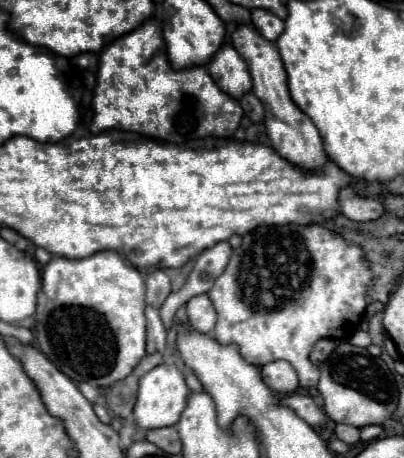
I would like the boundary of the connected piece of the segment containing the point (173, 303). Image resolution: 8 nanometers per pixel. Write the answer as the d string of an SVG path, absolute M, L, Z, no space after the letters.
M222 241L222 243L216 243L214 247L202 251L196 257L196 263L194 263L194 269L192 269L188 281L178 291L172 291L160 307L160 317L166 327L172 325L172 319L174 319L174 313L178 311L178 307L188 303L192 297L210 291L212 283L218 279L218 275L228 265L230 253L232 253L232 247L226 241Z

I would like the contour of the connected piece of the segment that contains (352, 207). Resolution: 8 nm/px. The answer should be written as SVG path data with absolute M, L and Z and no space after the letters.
M350 187L342 189L340 207L342 207L342 215L346 215L352 221L376 221L386 213L386 207L380 199L360 197Z

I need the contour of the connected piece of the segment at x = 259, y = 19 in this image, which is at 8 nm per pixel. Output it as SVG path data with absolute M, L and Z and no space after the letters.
M260 9L252 11L252 23L270 41L276 41L278 35L284 31L284 21L272 15L272 11L260 11Z

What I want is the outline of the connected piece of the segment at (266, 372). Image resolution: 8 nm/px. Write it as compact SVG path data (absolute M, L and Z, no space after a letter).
M272 361L260 367L264 383L278 395L288 395L298 389L298 375L288 361Z

